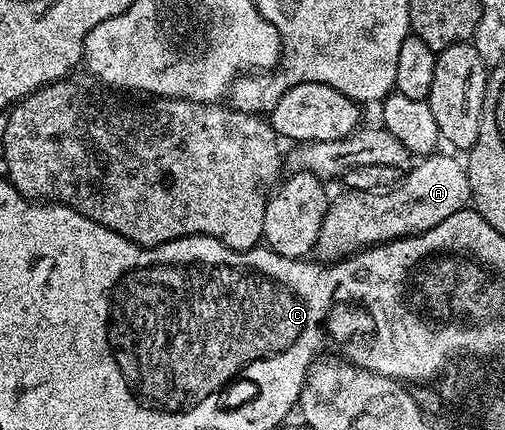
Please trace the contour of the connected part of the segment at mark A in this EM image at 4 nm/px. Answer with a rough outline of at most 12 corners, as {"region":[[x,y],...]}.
{"region":[[442,153],[394,188],[335,197],[315,259],[343,260],[416,236],[471,201]]}

